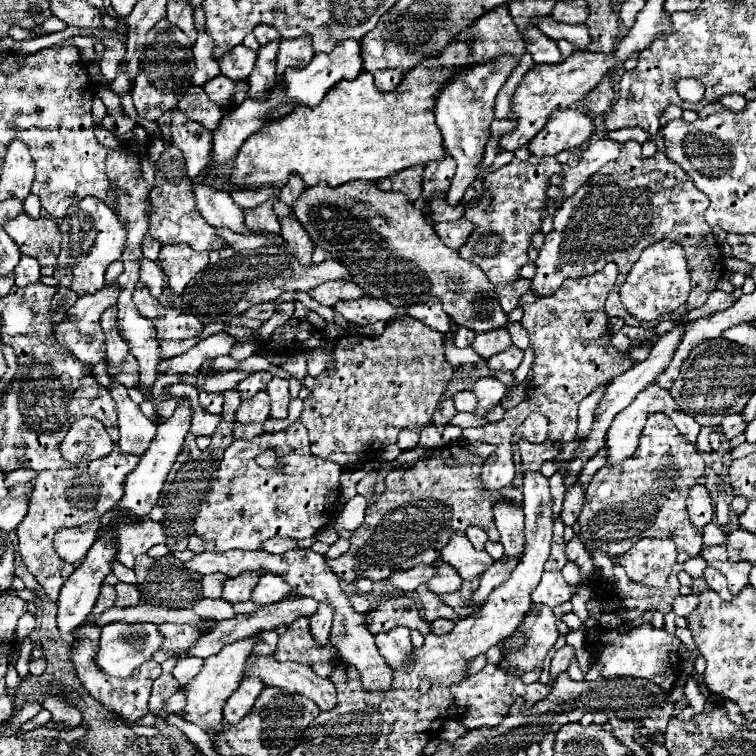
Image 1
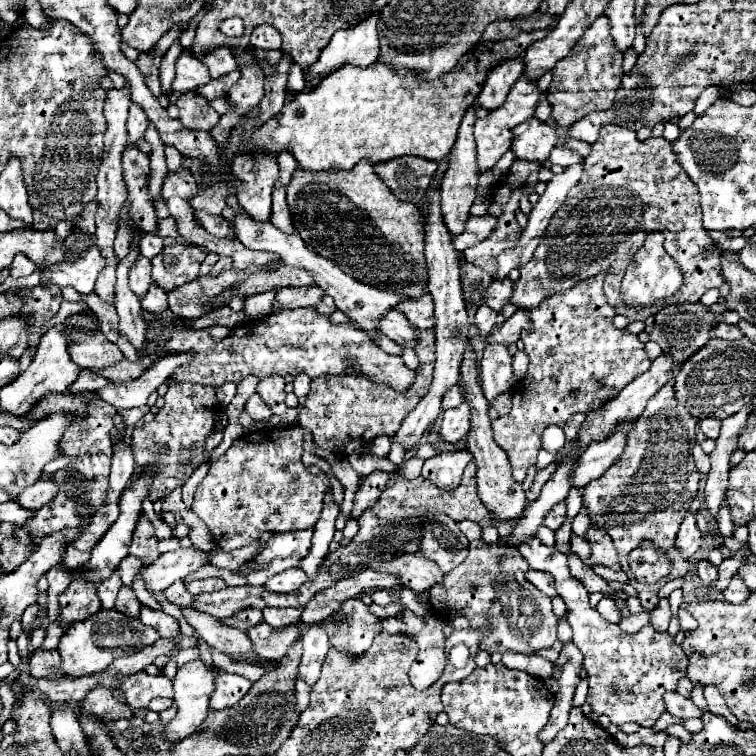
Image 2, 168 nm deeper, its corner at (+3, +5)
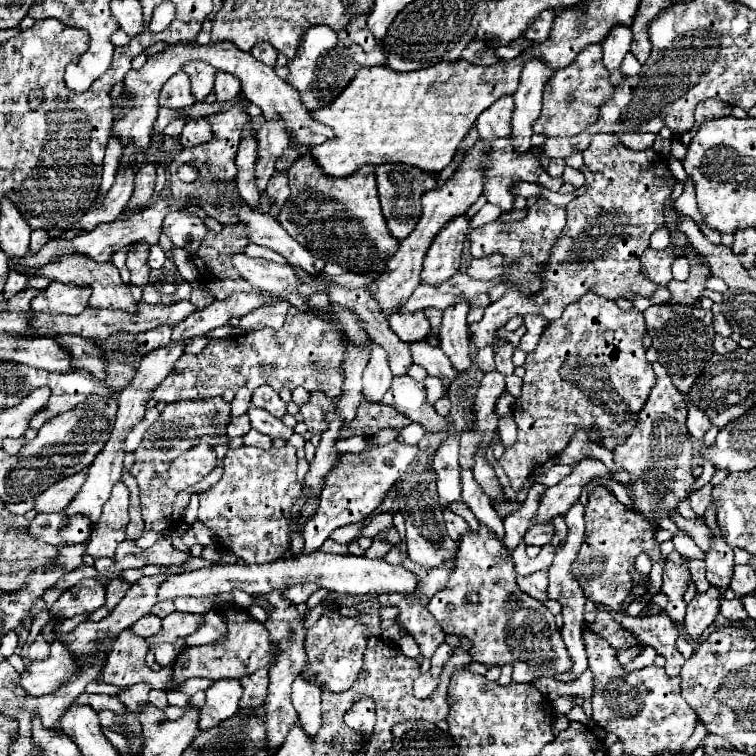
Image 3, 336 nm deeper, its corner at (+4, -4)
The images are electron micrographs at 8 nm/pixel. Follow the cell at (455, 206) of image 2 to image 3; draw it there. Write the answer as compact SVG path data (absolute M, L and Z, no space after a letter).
M459 215L453 221L449 221L445 229L435 237L423 261L421 283L441 285L459 271L467 227L469 219L465 215Z

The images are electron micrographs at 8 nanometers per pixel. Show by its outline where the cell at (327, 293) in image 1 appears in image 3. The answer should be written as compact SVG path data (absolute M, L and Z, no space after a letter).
M275 301L271 305L263 305L259 309L253 309L251 313L243 315L237 323L239 333L249 333L249 331L259 331L263 327L273 327L279 329L285 323L285 313L289 309L287 301Z

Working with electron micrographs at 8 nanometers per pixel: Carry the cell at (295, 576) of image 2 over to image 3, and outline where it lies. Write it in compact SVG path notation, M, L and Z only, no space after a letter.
M303 583L303 585L293 585L291 589L287 589L285 597L291 599L295 605L299 605L299 603L305 603L315 591L319 591L319 587L311 585L311 583Z

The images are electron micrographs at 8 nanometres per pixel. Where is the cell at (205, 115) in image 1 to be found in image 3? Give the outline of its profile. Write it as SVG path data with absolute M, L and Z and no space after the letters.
M197 119L197 121L187 121L183 127L183 133L179 137L179 143L183 149L191 149L197 145L203 145L211 139L211 127L207 119Z

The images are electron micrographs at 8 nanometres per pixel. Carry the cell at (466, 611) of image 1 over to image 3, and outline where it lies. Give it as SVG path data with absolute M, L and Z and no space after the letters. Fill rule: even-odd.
M479 525L477 531L467 529L459 543L457 567L447 587L433 595L427 609L439 621L445 635L467 637L471 641L473 661L485 667L517 663L517 675L513 677L517 683L531 683L543 675L557 677L571 669L571 657L563 645L561 633L549 609L541 601L519 591L513 561L505 553L501 541L485 525ZM469 591L479 593L477 605L465 603L465 593Z

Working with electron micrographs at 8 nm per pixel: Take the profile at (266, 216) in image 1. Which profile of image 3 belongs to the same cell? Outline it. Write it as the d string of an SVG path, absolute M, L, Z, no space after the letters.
M247 123L243 127L243 137L241 137L241 145L237 151L237 191L243 197L243 201L255 209L259 205L259 191L255 185L255 163L257 163L257 141L253 135L253 127Z

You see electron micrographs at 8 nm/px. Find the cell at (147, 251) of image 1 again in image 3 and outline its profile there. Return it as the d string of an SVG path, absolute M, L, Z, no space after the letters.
M153 245L151 247L151 253L149 253L149 267L151 269L159 269L159 267L163 267L163 263L165 263L163 249L159 245Z

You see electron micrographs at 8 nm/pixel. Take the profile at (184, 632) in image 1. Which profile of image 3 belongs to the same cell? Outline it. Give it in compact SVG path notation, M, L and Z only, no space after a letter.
M145 615L135 625L131 625L131 631L139 637L145 637L145 639L153 637L161 631L161 619L155 617L155 615Z

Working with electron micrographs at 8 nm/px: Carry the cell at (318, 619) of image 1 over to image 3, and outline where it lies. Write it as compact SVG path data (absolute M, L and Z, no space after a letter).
M299 675L293 683L293 707L307 737L315 737L321 727L321 689Z

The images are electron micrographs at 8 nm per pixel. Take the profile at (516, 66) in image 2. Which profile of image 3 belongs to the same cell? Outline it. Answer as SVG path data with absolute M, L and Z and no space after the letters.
M501 97L491 107L487 107L479 119L477 119L477 133L483 137L483 141L493 141L499 137L511 135L511 111L513 111L513 99Z

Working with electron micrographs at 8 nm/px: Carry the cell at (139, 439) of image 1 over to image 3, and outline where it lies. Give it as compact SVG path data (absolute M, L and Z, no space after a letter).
M115 483L109 501L103 505L103 513L93 527L87 553L93 559L111 557L115 559L115 549L127 539L125 529L129 523L129 489L125 483Z

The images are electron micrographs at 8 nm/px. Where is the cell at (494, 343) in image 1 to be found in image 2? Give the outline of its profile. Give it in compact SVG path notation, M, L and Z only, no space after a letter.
M518 310L512 318L508 318L502 326L498 326L494 332L490 332L490 334L486 336L486 344L504 344L504 346L514 344L514 342L518 342L520 332L522 332L524 328L530 330L532 324L530 324L526 312Z

